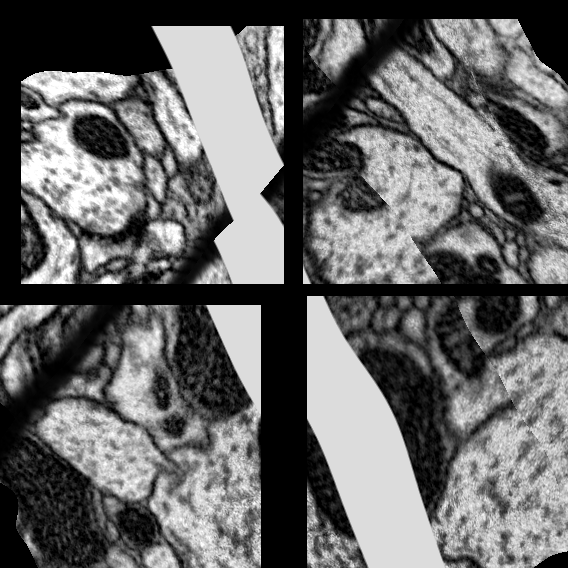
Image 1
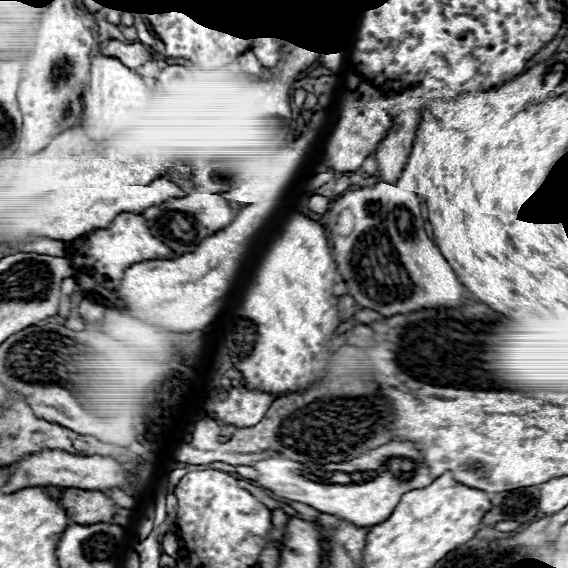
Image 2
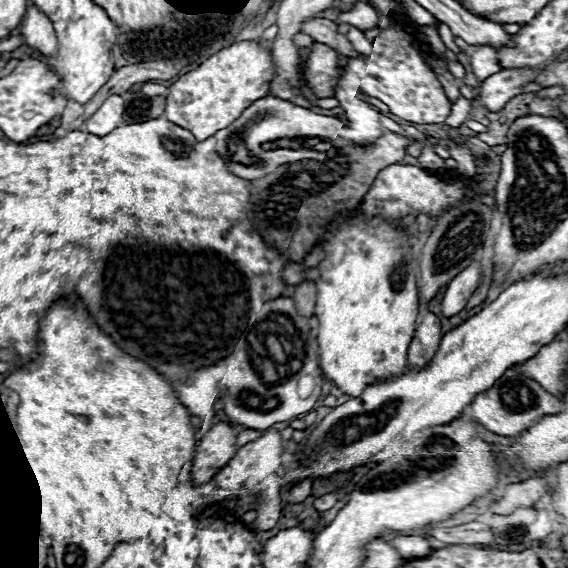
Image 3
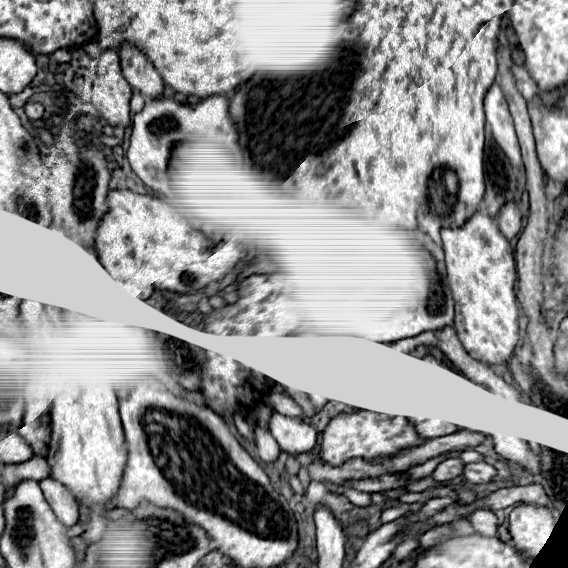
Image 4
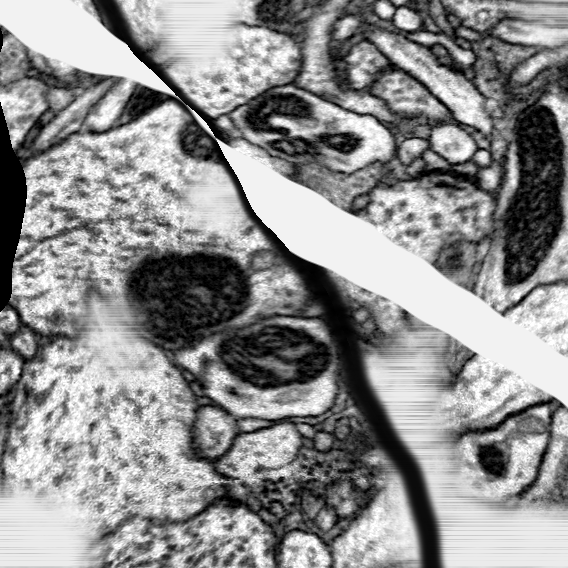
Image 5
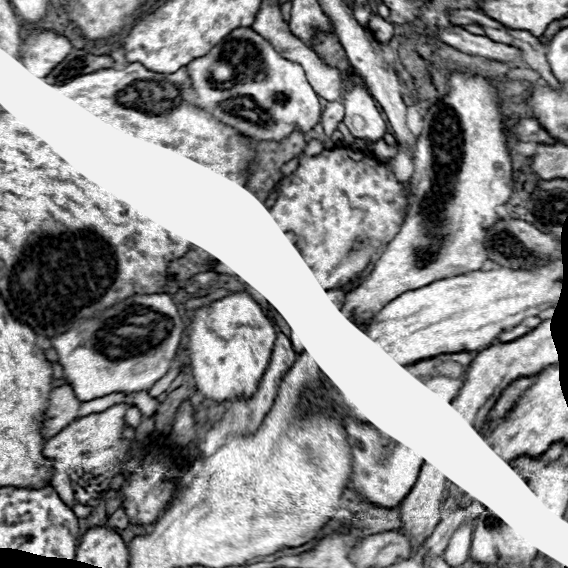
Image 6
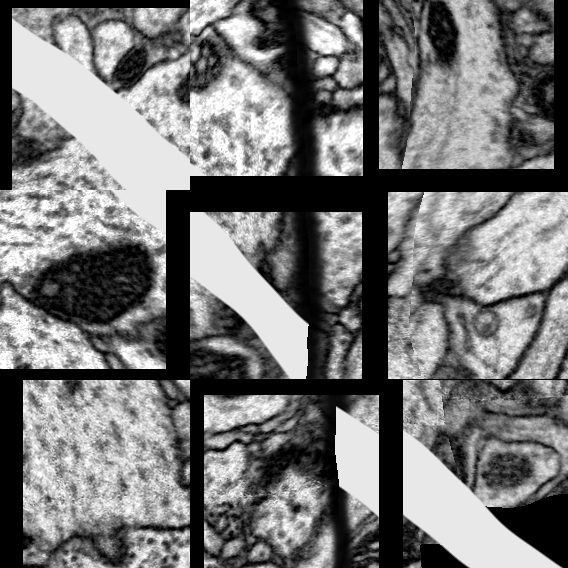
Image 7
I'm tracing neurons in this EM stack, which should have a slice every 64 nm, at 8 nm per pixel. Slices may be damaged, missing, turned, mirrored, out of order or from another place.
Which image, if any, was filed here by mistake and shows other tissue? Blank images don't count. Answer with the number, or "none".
none

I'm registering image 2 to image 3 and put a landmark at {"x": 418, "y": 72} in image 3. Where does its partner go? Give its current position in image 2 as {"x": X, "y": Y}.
{"x": 197, "y": 525}

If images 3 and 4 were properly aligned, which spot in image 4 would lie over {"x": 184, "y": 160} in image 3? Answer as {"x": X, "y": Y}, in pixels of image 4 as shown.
{"x": 430, "y": 181}

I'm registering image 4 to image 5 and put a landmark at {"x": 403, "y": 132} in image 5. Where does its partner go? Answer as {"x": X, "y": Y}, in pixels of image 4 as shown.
{"x": 334, "y": 408}

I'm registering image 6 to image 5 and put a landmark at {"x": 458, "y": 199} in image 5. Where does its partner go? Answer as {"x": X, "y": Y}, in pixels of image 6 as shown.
{"x": 370, "y": 182}

